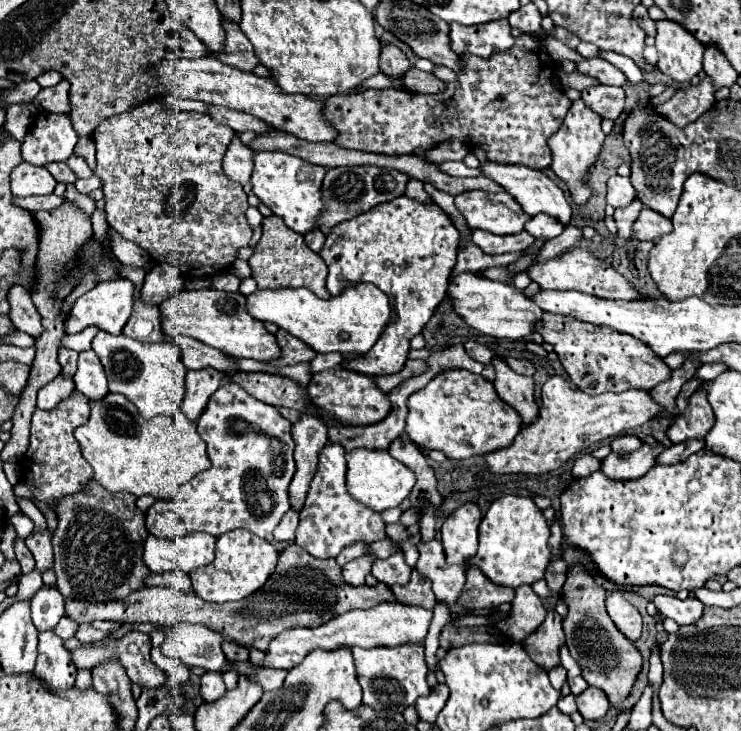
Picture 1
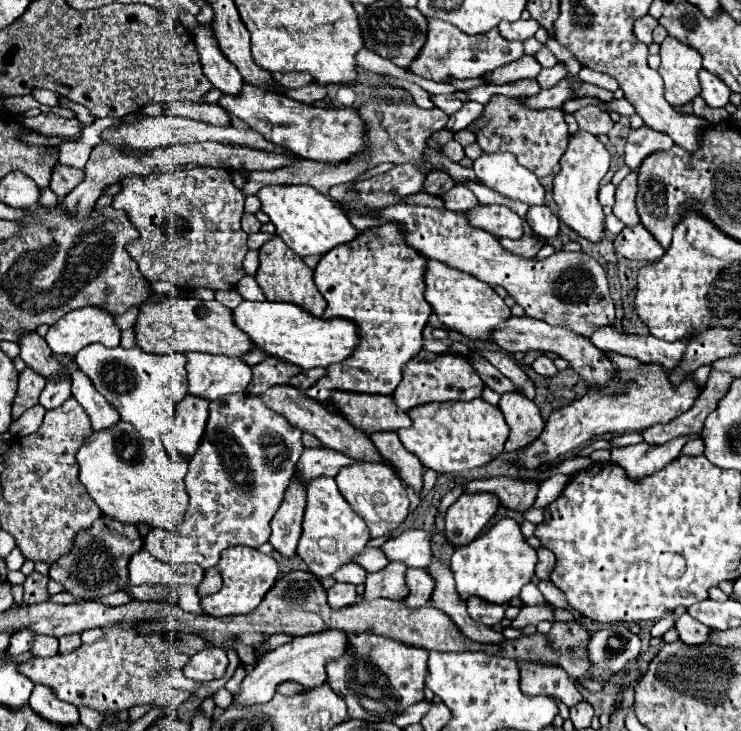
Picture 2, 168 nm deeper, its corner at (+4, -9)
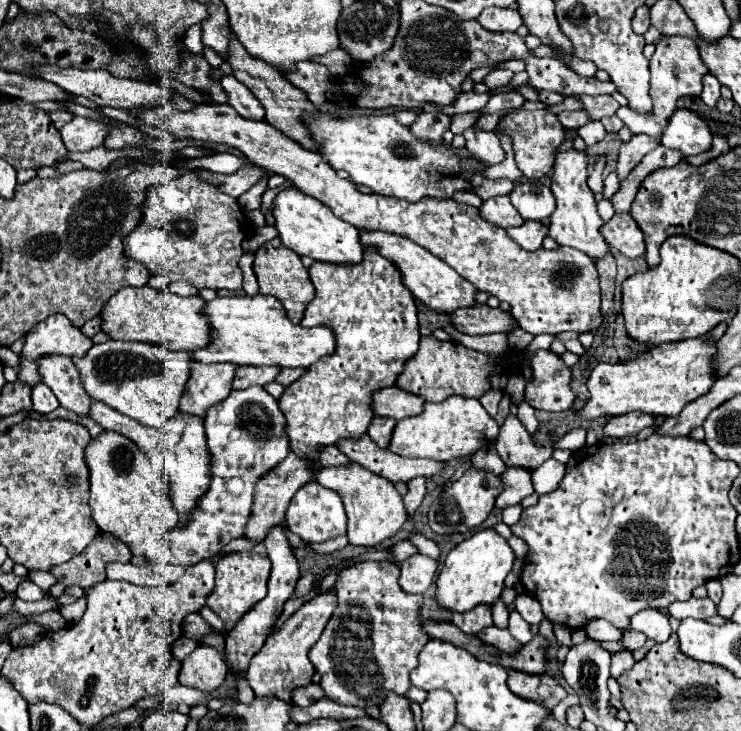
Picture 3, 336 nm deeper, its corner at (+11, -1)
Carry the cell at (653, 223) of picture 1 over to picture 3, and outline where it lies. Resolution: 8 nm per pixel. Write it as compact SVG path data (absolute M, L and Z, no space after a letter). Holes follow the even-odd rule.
M615 214L609 222L601 226L601 234L611 248L619 250L627 258L637 258L645 254L643 232L631 218L631 214Z

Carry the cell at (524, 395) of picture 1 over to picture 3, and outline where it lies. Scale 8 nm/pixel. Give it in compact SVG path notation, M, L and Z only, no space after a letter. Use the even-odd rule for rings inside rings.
M513 414L505 416L501 434L495 440L495 448L507 466L523 466L529 470L535 470L545 460L549 460L555 450L552 446L533 446L529 432Z

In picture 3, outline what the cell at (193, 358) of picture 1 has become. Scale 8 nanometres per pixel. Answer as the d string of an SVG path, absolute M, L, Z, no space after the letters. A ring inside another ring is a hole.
M191 360L193 372L181 396L181 412L205 416L207 408L221 402L231 392L233 364L201 364Z

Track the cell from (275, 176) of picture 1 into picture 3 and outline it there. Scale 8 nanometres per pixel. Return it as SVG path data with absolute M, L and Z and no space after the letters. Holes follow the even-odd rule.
M289 186L275 196L273 218L281 242L299 256L311 256L313 260L333 264L357 264L363 260L359 230L355 226L349 226L349 222L337 218L329 208L325 208L325 204L313 196L303 194L295 186Z

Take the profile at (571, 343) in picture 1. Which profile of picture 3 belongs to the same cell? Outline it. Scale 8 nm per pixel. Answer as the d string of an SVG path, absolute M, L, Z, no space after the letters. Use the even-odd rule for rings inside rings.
M477 304L473 308L459 308L451 314L453 326L463 334L495 334L503 332L509 334L517 328L517 320L513 320L513 314L491 308L487 304Z

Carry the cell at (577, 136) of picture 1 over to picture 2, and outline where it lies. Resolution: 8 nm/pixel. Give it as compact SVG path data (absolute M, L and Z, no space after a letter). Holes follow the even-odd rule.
M580 132L570 136L568 150L560 158L560 166L562 170L554 178L554 202L558 206L558 216L578 236L596 244L604 238L604 212L598 202L598 188L610 166L610 152L594 134Z

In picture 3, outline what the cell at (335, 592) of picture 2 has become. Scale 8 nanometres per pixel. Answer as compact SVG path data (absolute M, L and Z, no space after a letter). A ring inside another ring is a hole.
M335 588L317 594L309 602L303 602L303 606L295 614L291 614L291 618L275 634L271 634L265 640L261 652L257 652L257 656L253 656L249 670L245 674L257 696L273 694L277 698L291 700L293 688L305 686L311 682L315 668L309 660L309 648L319 640L325 624L329 622L331 614L335 610L335 604L337 604Z

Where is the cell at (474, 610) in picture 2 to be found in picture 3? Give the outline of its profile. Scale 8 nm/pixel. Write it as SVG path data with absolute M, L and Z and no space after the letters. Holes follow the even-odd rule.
M483 604L481 608L473 608L473 612L453 612L453 624L467 634L477 634L485 626L493 624L491 606Z

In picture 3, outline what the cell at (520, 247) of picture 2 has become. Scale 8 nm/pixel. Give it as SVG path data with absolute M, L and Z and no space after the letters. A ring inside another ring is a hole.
M525 220L517 228L509 228L507 234L525 250L539 250L543 238L547 236L547 226L535 220Z

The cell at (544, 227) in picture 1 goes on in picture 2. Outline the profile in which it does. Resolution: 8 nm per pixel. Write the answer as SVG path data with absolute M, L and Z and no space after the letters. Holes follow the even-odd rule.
M530 206L526 212L526 222L542 238L552 238L560 230L560 220L548 206Z

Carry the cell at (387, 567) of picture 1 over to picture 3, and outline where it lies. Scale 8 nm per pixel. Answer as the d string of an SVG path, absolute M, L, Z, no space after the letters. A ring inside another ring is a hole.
M389 560L361 562L341 572L335 582L337 608L331 620L327 622L321 638L309 650L309 660L313 662L315 670L321 674L319 684L325 690L325 696L343 706L355 706L365 710L367 706L383 704L389 692L405 696L411 688L409 674L413 668L417 668L417 656L423 644L429 640L429 636L423 632L419 618L423 596L403 592L397 582L399 572L401 572L399 564Z

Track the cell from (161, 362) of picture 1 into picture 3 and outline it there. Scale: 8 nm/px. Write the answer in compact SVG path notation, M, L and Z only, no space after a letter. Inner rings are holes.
M123 340L95 344L83 358L75 356L73 362L81 374L83 388L91 398L103 400L117 412L157 430L175 416L191 368L191 356L187 352L173 352L157 344Z

